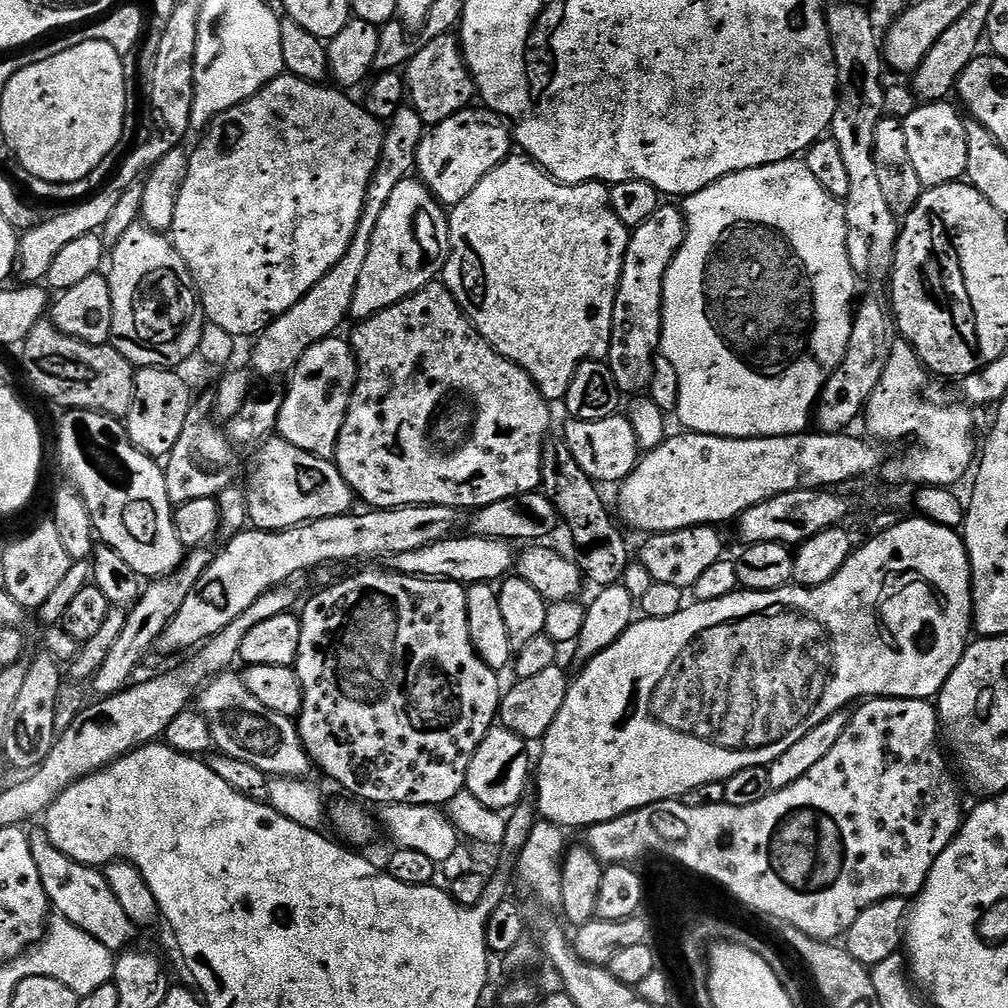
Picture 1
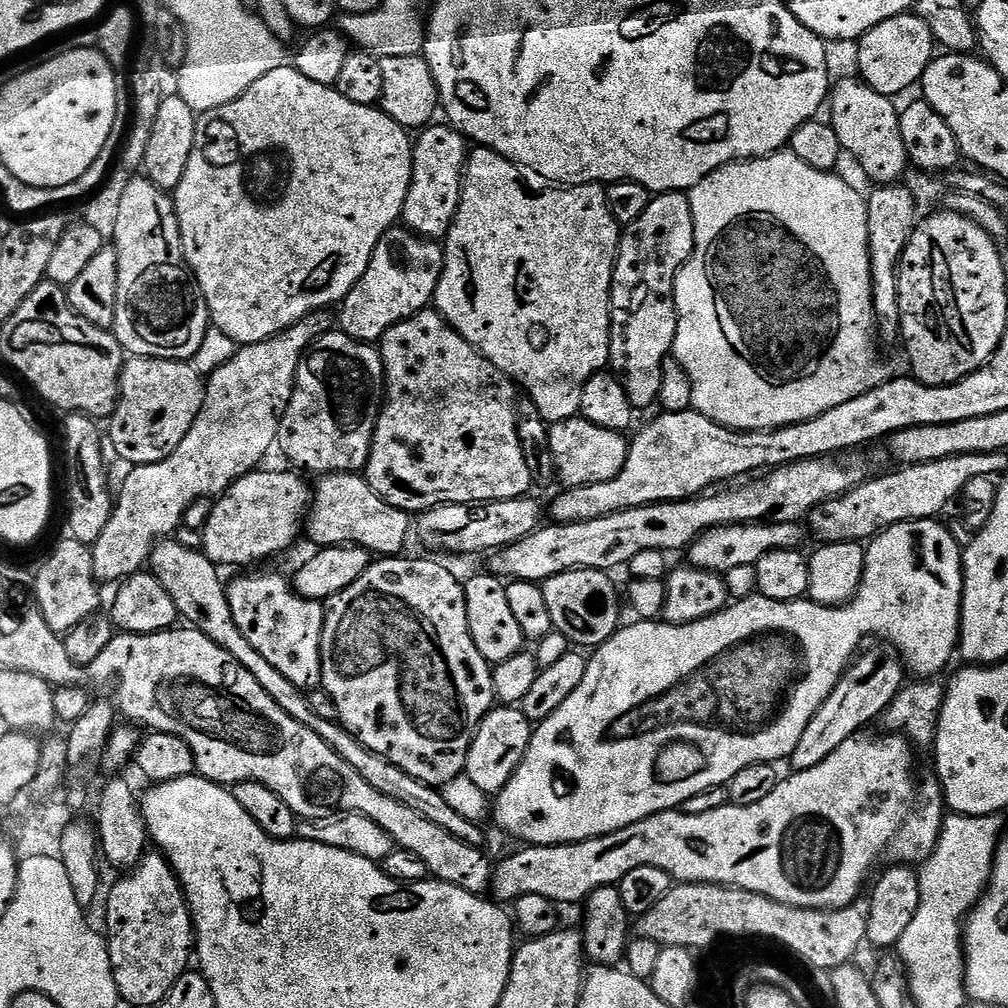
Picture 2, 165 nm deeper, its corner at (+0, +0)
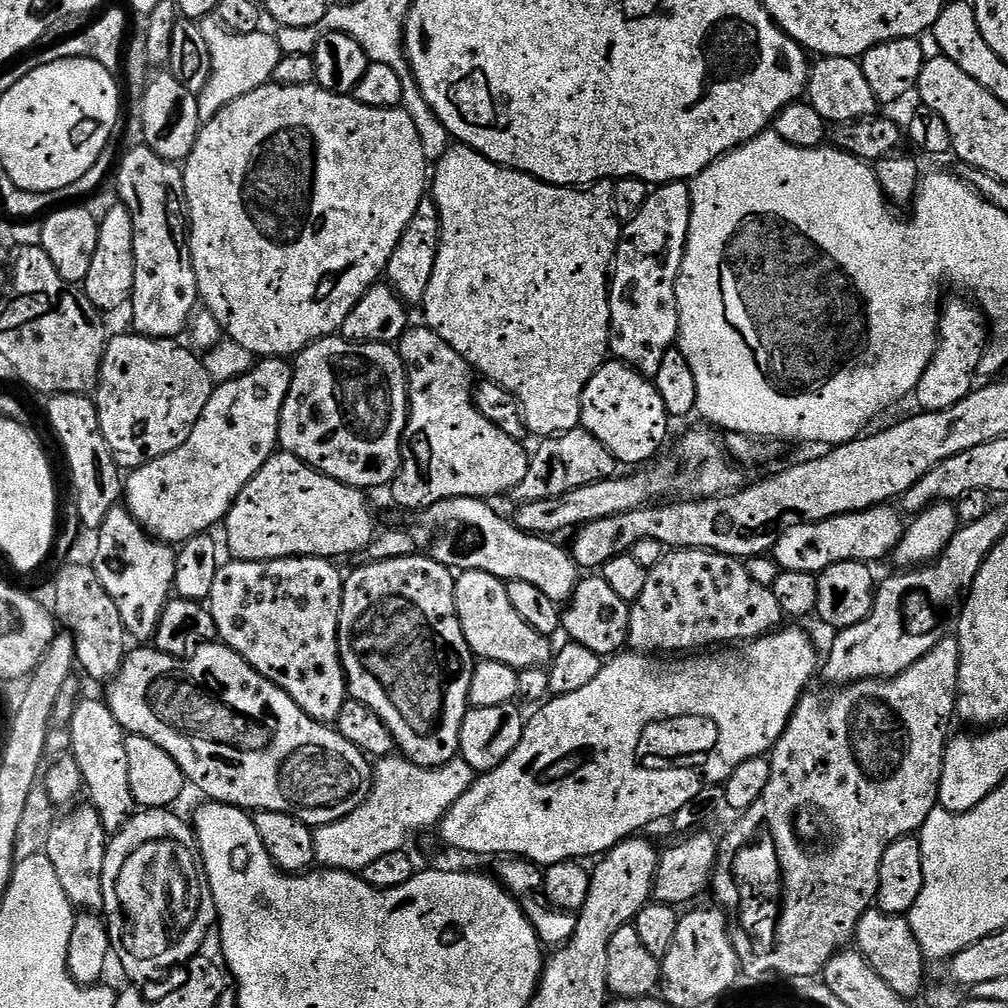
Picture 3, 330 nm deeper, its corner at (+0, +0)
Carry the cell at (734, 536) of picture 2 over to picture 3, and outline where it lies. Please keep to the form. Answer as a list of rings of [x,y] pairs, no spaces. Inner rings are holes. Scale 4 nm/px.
[[[877,506],[861,512],[847,512],[829,520],[791,524],[785,532],[781,532],[770,555],[783,571],[802,570],[813,574],[825,572],[838,562],[873,562],[883,556],[891,557],[906,529],[905,517],[897,512],[892,506]]]

